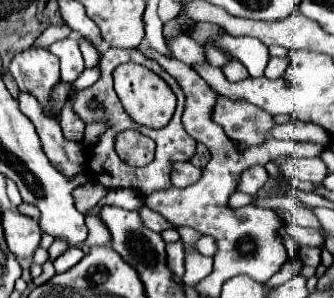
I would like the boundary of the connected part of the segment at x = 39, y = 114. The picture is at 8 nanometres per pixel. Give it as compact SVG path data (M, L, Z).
M18 93L18 105L20 111L34 123L50 163L66 177L72 177L74 173L82 171L87 160L84 145L66 141L62 137L60 123L56 123L52 113L46 113L44 105L34 95Z

